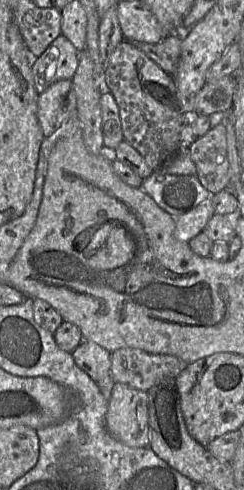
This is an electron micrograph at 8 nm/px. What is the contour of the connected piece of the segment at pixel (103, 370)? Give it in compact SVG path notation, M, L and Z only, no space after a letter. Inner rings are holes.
M83 340L71 353L77 366L95 382L111 375L111 353L89 340Z

